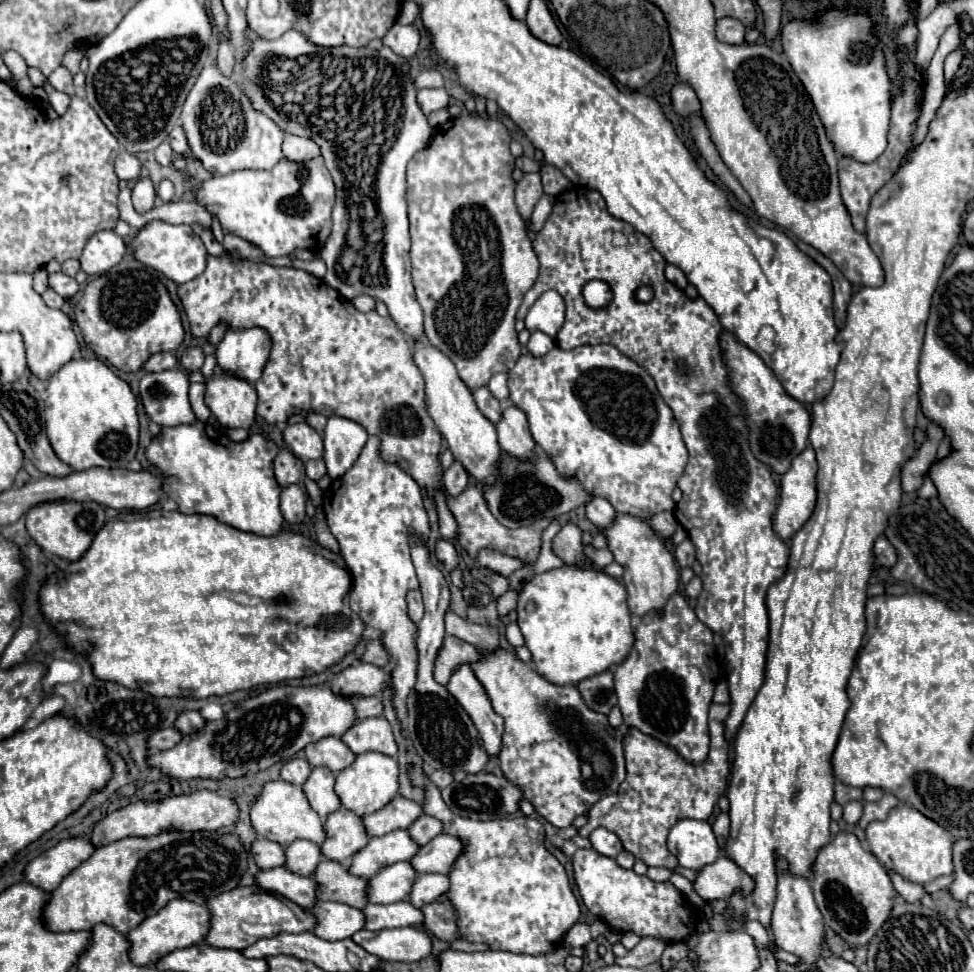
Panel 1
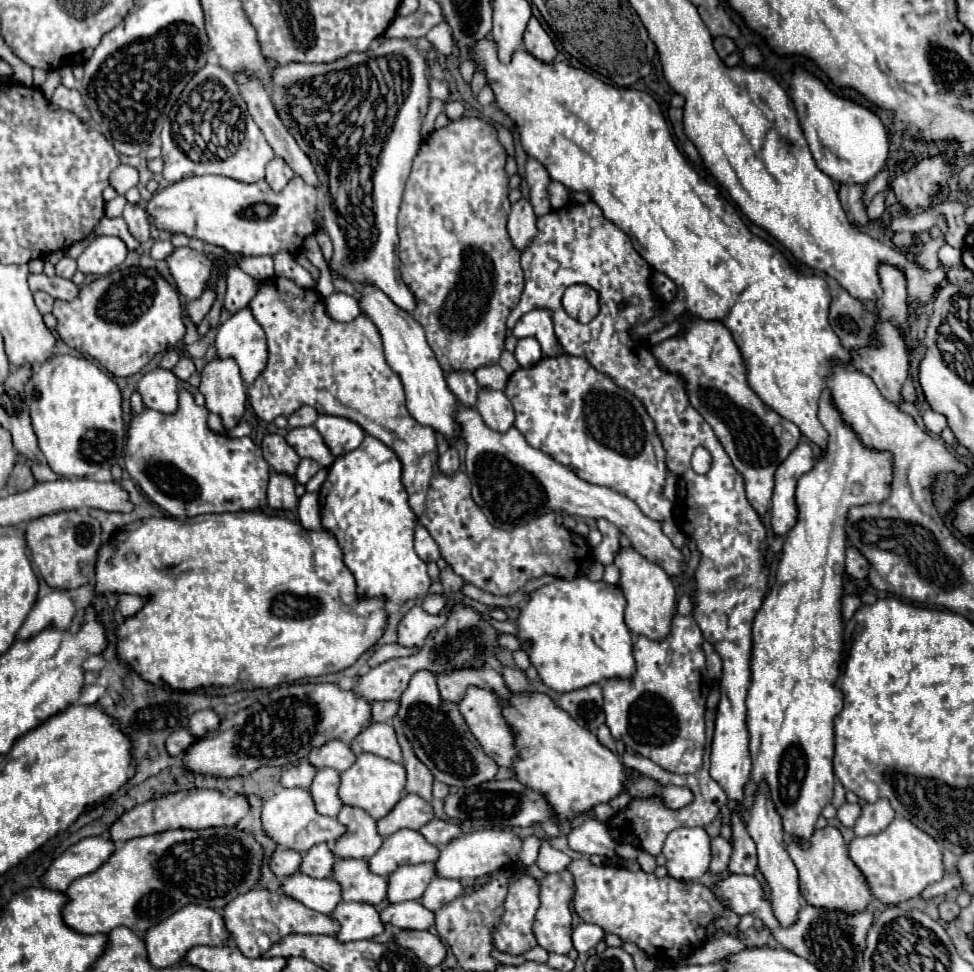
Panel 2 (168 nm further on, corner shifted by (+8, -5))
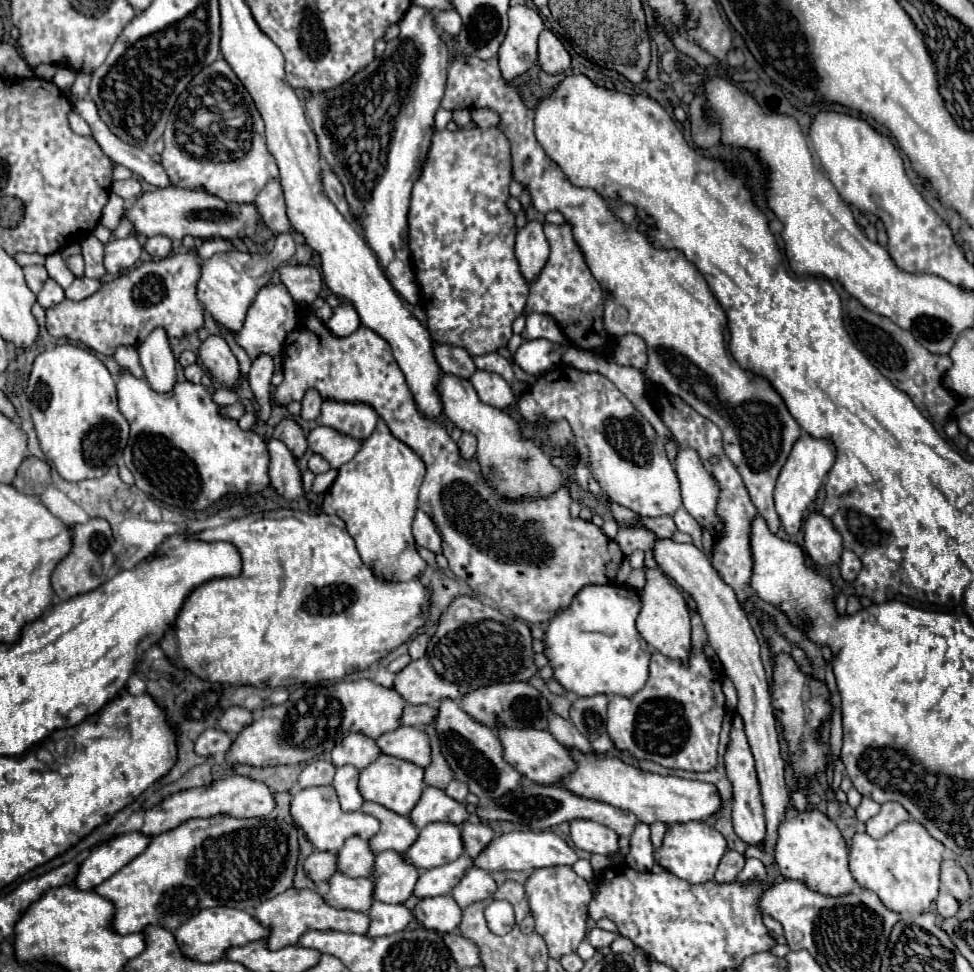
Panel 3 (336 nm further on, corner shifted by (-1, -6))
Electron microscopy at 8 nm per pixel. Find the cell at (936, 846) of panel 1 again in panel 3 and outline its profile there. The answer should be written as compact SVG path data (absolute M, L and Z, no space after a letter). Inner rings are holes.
M907 820L879 840L867 834L855 834L849 852L849 870L857 884L873 890L889 910L925 912L939 892L943 850L943 844L919 822Z

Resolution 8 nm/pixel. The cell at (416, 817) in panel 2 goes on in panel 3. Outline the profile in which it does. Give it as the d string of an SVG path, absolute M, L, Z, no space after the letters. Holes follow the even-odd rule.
M425 788L421 794L421 800L415 804L415 808L409 812L409 820L415 828L423 828L433 822L449 822L449 824L461 824L467 820L467 810L461 802L449 798L439 788Z

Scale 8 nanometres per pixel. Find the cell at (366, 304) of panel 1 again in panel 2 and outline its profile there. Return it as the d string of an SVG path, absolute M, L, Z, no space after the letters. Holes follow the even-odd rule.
M332 293L330 297L324 299L324 303L326 303L326 313L338 323L348 323L360 315L358 301L346 293Z

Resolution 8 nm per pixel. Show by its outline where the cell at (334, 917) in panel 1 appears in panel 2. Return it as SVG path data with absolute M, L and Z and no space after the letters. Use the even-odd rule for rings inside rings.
M340 903L332 917L342 925L338 931L340 941L372 939L384 931L378 909L372 903Z

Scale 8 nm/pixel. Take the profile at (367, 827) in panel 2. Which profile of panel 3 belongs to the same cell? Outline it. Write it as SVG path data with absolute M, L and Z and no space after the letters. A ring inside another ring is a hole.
M365 802L361 812L371 814L381 822L381 830L369 840L369 848L373 854L379 854L383 850L405 852L415 842L417 828L409 822L407 816L399 816L375 802Z

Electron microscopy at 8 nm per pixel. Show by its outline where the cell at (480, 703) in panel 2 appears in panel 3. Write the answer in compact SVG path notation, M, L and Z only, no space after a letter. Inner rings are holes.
M497 724L495 732L503 746L503 758L525 778L537 784L555 784L561 776L569 774L575 768L575 762L567 754L567 750L551 736L547 730L537 728L509 728L505 724Z

